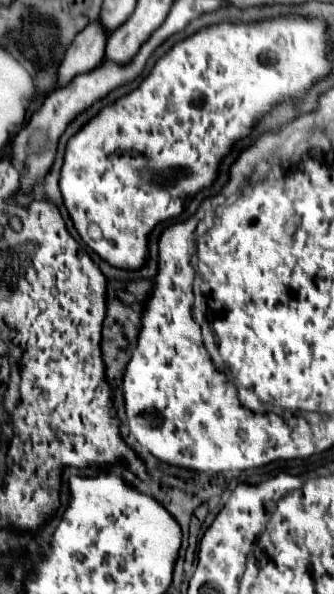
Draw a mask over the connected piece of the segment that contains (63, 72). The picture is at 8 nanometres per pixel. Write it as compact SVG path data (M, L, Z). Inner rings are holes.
M97 21L85 27L69 45L67 61L63 57L63 61L59 63L57 87L67 87L77 75L83 75L99 67L105 55L105 41L107 41L105 29Z

